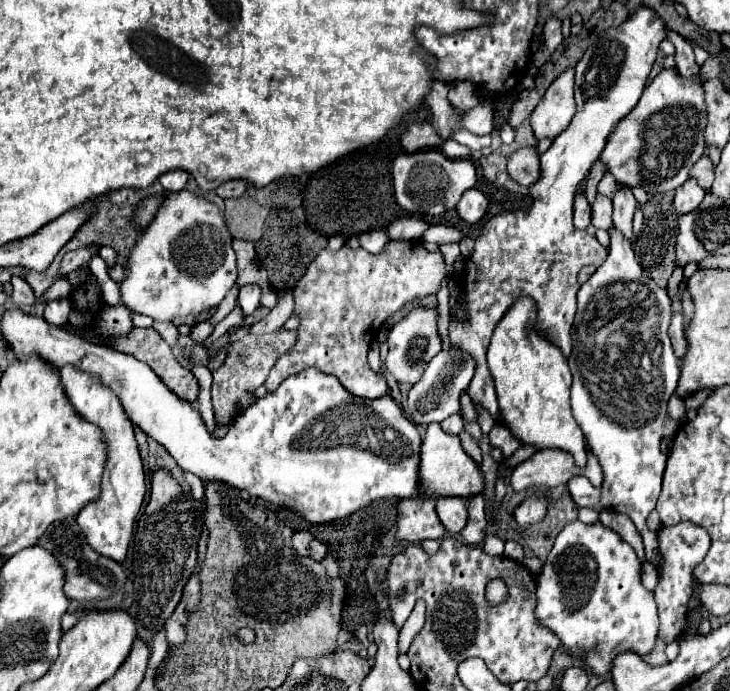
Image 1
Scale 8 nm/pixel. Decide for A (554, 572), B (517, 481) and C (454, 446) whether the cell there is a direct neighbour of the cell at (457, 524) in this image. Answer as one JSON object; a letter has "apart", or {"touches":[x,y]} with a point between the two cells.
{"A":"apart","B":"apart","C":{"touches":[450,496]}}

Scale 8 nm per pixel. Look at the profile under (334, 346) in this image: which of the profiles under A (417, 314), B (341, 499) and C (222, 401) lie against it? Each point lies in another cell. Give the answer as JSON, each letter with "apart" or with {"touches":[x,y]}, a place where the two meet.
{"A":{"touches":[367,362]},"B":{"touches":[328,374]},"C":{"touches":[281,356]}}

